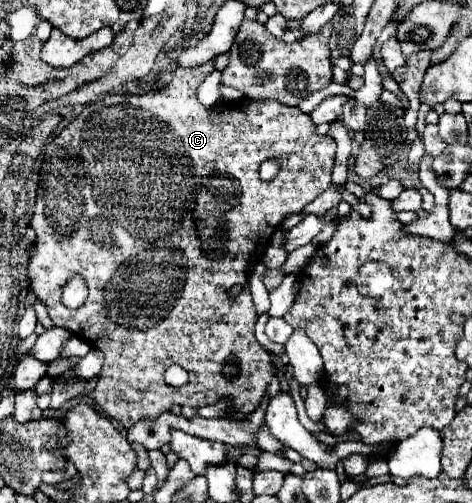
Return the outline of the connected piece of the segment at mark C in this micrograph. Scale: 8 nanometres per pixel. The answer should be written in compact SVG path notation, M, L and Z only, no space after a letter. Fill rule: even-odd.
M214 61L208 65L200 65L196 69L176 69L174 77L170 81L170 85L158 89L158 91L150 91L144 95L134 95L134 93L100 93L100 81L94 79L90 81L92 87L78 87L74 91L70 91L70 109L72 113L78 113L78 117L74 121L70 121L70 125L58 135L56 145L60 147L60 155L58 159L52 163L48 157L48 149L44 149L44 167L40 169L38 177L36 177L36 189L30 195L32 197L32 231L36 233L36 241L34 241L34 251L28 263L28 283L30 283L30 291L36 295L38 301L42 301L48 309L48 315L52 319L52 323L56 327L68 329L70 333L74 333L76 337L90 341L92 347L100 349L104 353L104 365L100 369L100 373L96 375L96 389L92 393L94 403L112 419L116 419L118 423L122 423L126 429L132 427L136 421L144 419L144 417L158 417L162 411L168 411L172 405L190 405L190 407L204 407L204 405L214 405L216 401L228 397L232 401L232 407L242 415L248 417L250 413L256 411L256 407L260 405L260 399L268 387L268 383L272 381L272 365L270 365L270 355L266 353L266 349L256 341L254 337L254 325L256 325L256 311L254 311L254 303L250 297L250 291L246 287L248 277L252 273L254 261L258 263L264 249L270 243L272 233L276 231L278 223L284 221L284 217L298 213L304 209L304 205L308 205L310 201L314 201L314 197L318 197L328 185L330 185L330 175L332 175L332 167L334 167L334 153L336 153L336 143L332 141L332 137L318 135L316 125L312 123L310 115L304 115L298 107L288 107L288 105L280 105L278 101L242 101L242 103L220 103L214 105L210 109L206 109L198 97L196 97L196 89L198 85L204 81L204 77L208 73L214 71ZM124 95L128 95L128 99L132 99L132 107L126 113L126 103L124 103ZM106 105L114 105L114 115L112 117L104 117L106 115ZM78 157L88 157L88 161L84 161L84 169L82 171L68 171L68 167L76 167ZM268 159L276 159L280 163L280 171L272 181L262 181L258 175L258 169L262 162ZM198 195L208 197L208 247L204 247L204 241L198 235L196 229L196 221L194 221L194 209L198 203ZM166 269L184 269L186 275L166 275ZM72 275L82 275L86 279L88 285L88 297L86 303L78 309L68 309L62 305L62 287L68 283L68 279ZM232 285L242 285L242 291L236 297L230 297L230 289ZM230 355L238 357L238 365L240 365L240 377L234 381L228 381L222 373L222 367L226 363L226 359ZM178 363L180 367L184 367L190 375L190 381L182 387L170 387L164 383L164 371L168 365Z

